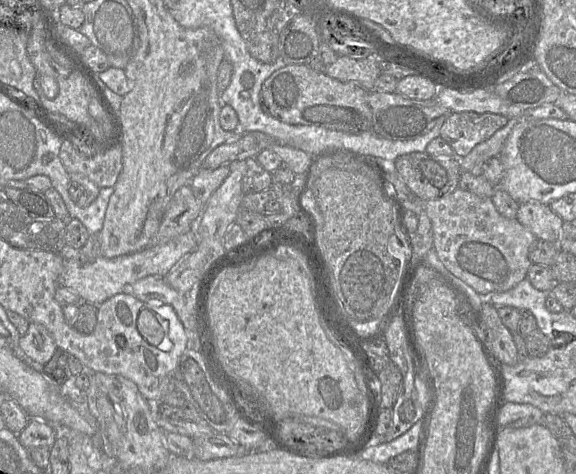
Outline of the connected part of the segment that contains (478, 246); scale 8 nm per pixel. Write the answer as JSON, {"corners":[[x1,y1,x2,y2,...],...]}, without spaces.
{"corners":[[457,188,439,199,426,201,425,212,432,223,438,259,451,274,480,296,506,292,527,278,532,265,529,249,537,238,517,218,501,215,491,198]]}

